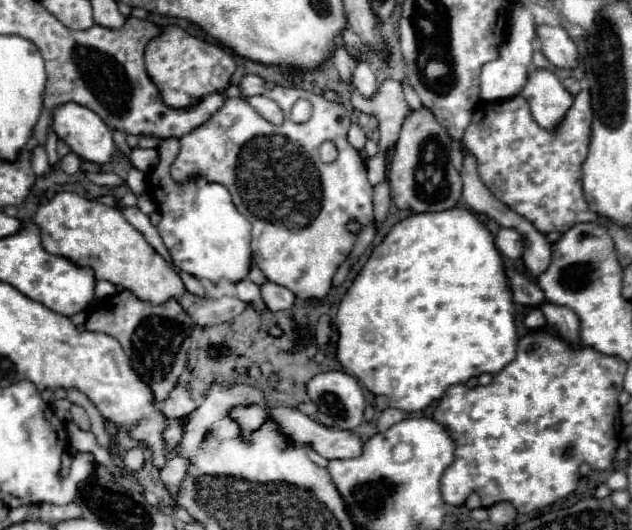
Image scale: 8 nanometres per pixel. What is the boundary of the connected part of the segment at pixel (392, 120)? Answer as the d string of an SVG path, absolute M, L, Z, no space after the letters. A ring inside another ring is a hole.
M391 78L383 80L375 98L367 100L363 96L353 96L351 104L353 104L353 108L359 106L361 112L373 114L379 120L379 132L381 132L385 144L391 144L391 136L399 136L401 122L411 110L403 100L401 82L395 82Z

